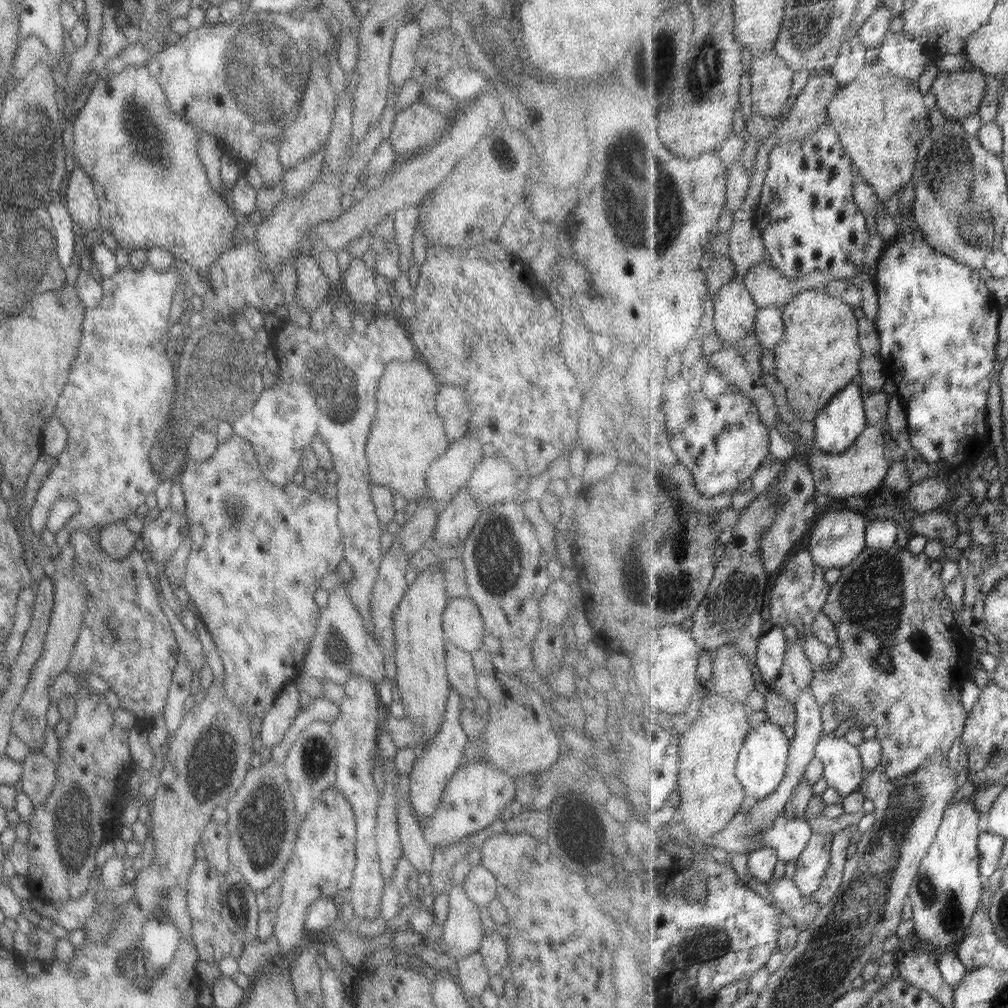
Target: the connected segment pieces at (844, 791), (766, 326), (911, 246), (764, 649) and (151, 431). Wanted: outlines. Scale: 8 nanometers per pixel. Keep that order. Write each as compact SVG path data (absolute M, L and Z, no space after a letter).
M823 733L817 743L815 757L823 764L827 784L843 799L859 790L864 764L858 746L849 744L843 735Z
M781 306L758 310L754 332L761 341L761 345L769 350L774 351L781 338L785 336L785 322L782 314Z
M911 203L904 209L899 209L899 214L904 216L904 221L897 225L897 232L892 236L890 241L885 242L879 261L875 264L873 273L874 283L878 288L879 310L877 318L875 318L875 327L879 333L879 357L883 360L884 368L888 372L888 376L897 387L896 394L902 402L906 412L906 424L908 425L908 438L910 446L915 449L925 462L930 465L943 465L953 470L968 463L975 462L981 453L990 444L989 425L987 423L987 398L989 398L989 390L991 390L991 378L993 378L993 370L995 370L995 360L997 360L997 344L999 344L999 312L1002 305L996 300L994 294L989 290L979 276L979 270L975 270L966 264L957 262L950 255L938 251L928 240L922 228L918 225L914 216L916 208Z
M774 623L772 628L760 638L756 671L767 684L779 678L789 644L781 623Z
M145 263L142 269L132 268L131 266L125 266L121 269L115 271L113 276L109 278L103 278L100 280L100 285L102 288L102 297L100 298L100 303L95 308L84 308L82 313L81 324L79 324L79 345L77 345L77 351L75 351L75 356L77 360L73 359L73 366L69 369L69 375L67 375L67 381L60 392L59 399L57 399L55 404L55 409L53 409L53 418L65 428L67 431L67 444L66 447L60 452L54 453L54 457L57 459L55 465L49 469L47 477L40 484L39 489L33 498L33 505L29 510L29 528L34 534L34 537L39 543L42 543L41 533L45 529L45 521L47 518L47 511L49 506L59 498L59 496L67 496L71 500L75 500L77 504L77 512L64 524L63 527L67 528L69 534L72 532L82 532L90 535L93 528L103 528L109 523L117 523L119 520L123 520L125 517L134 514L134 510L139 506L144 504L145 497L151 491L154 492L157 488L159 479L154 475L151 470L149 462L149 449L157 442L163 430L163 426L167 425L169 422L168 416L169 408L171 408L170 402L173 400L173 387L175 387L175 377L177 373L173 371L171 361L167 358L165 353L165 346L167 343L167 333L169 326L167 324L170 308L172 301L174 300L174 292L176 288L184 289L183 281L179 279L178 272L175 266L170 266L166 271L160 271L152 269L147 263Z

